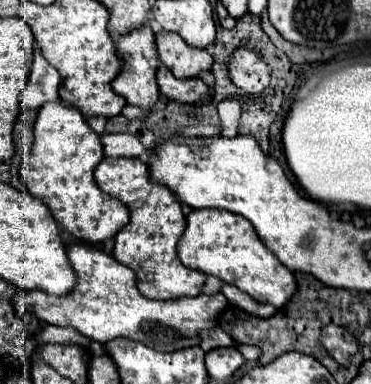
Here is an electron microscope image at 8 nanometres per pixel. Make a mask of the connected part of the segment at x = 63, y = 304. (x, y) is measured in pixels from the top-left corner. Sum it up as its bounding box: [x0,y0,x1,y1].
[26,243,226,351]

